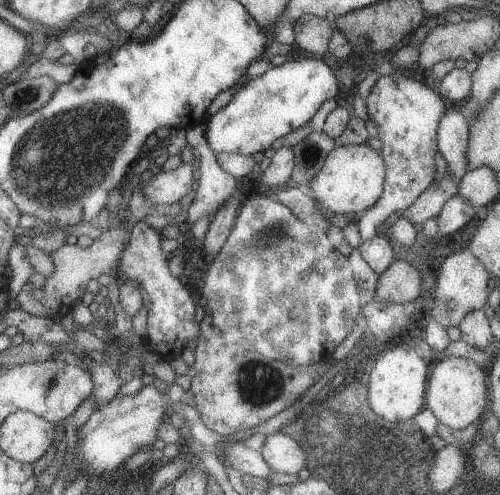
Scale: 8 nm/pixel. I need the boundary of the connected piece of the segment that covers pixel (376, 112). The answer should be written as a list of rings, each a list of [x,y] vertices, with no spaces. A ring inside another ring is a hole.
[[[403,70],[394,74],[380,75],[365,97],[369,119],[376,125],[377,138],[381,147],[378,150],[385,167],[384,185],[380,197],[371,208],[358,215],[357,228],[361,241],[368,241],[375,234],[375,228],[392,212],[401,212],[414,203],[414,200],[434,181],[434,155],[437,151],[437,125],[449,106],[437,91],[423,85]]]

